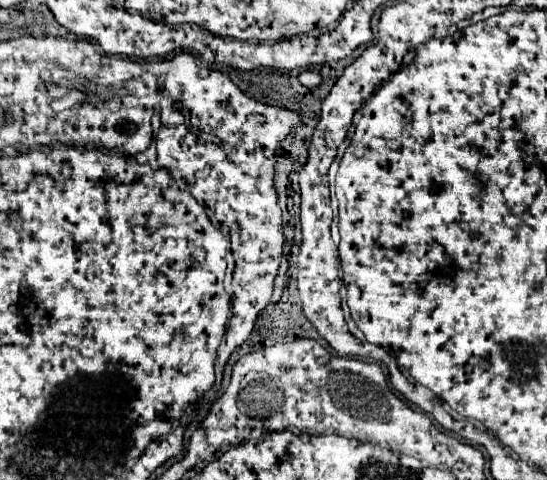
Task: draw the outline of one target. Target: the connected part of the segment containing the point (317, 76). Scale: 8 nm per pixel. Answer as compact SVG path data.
M307 69L307 71L301 71L299 73L299 81L301 81L301 85L305 85L305 87L317 87L321 81L323 81L323 77L321 77L321 73L319 71L311 71L311 69Z

